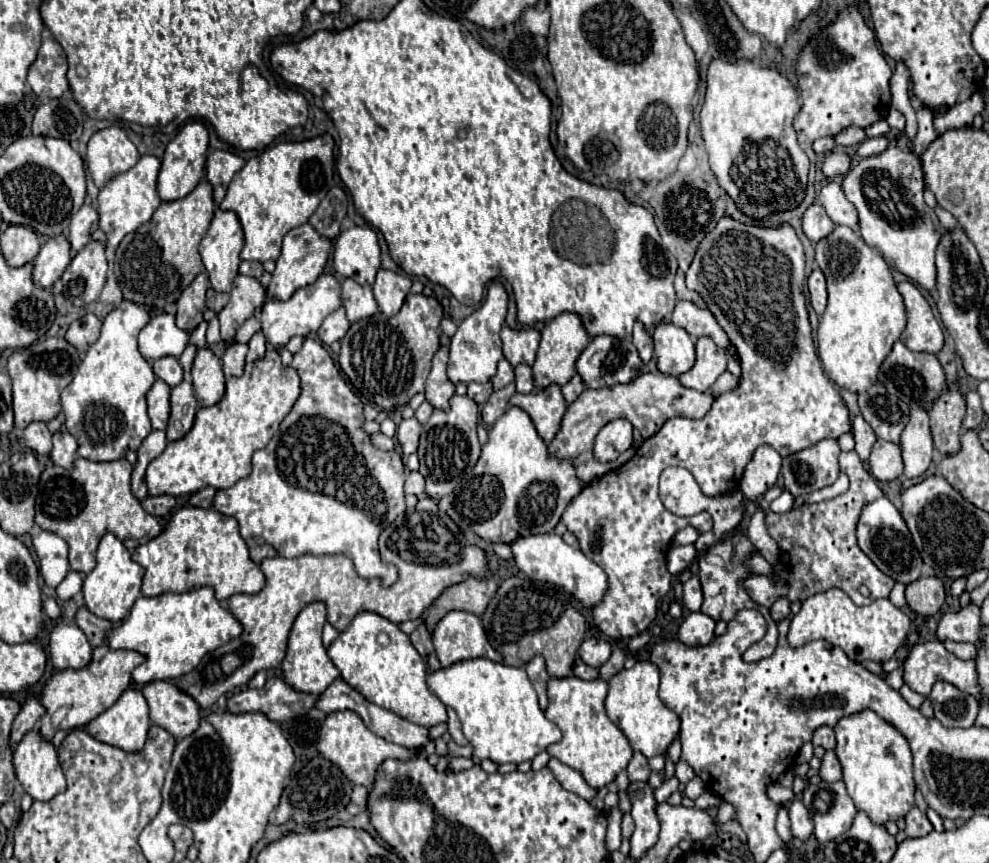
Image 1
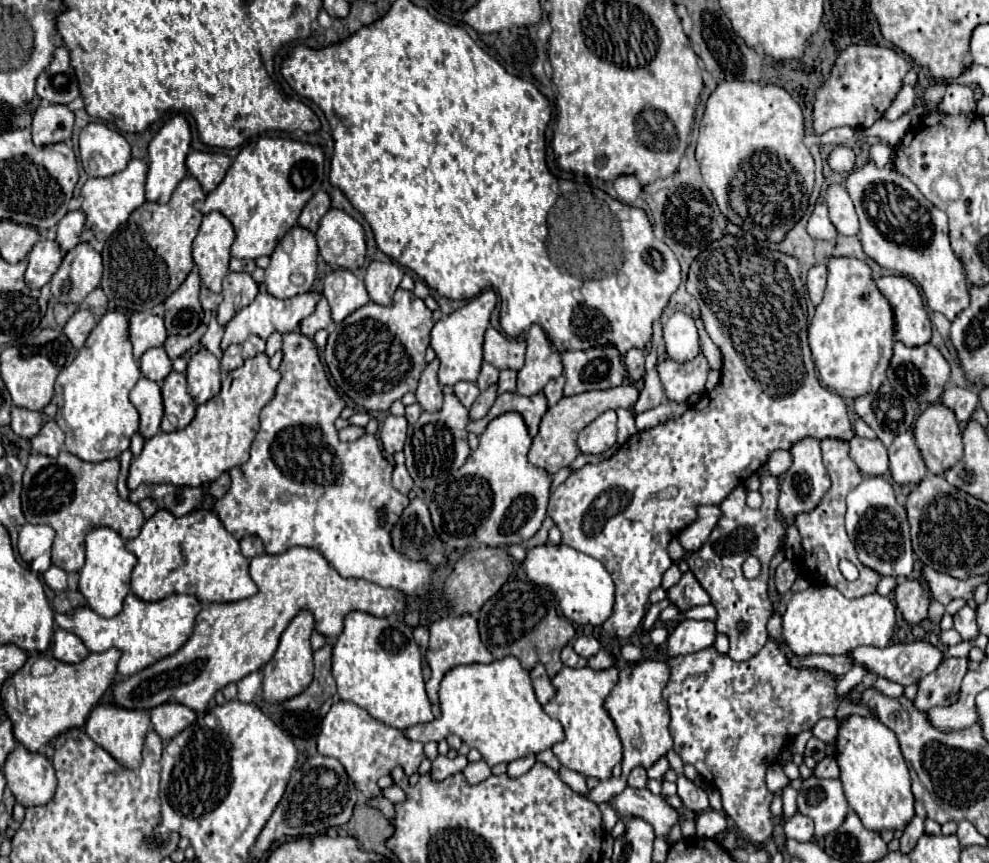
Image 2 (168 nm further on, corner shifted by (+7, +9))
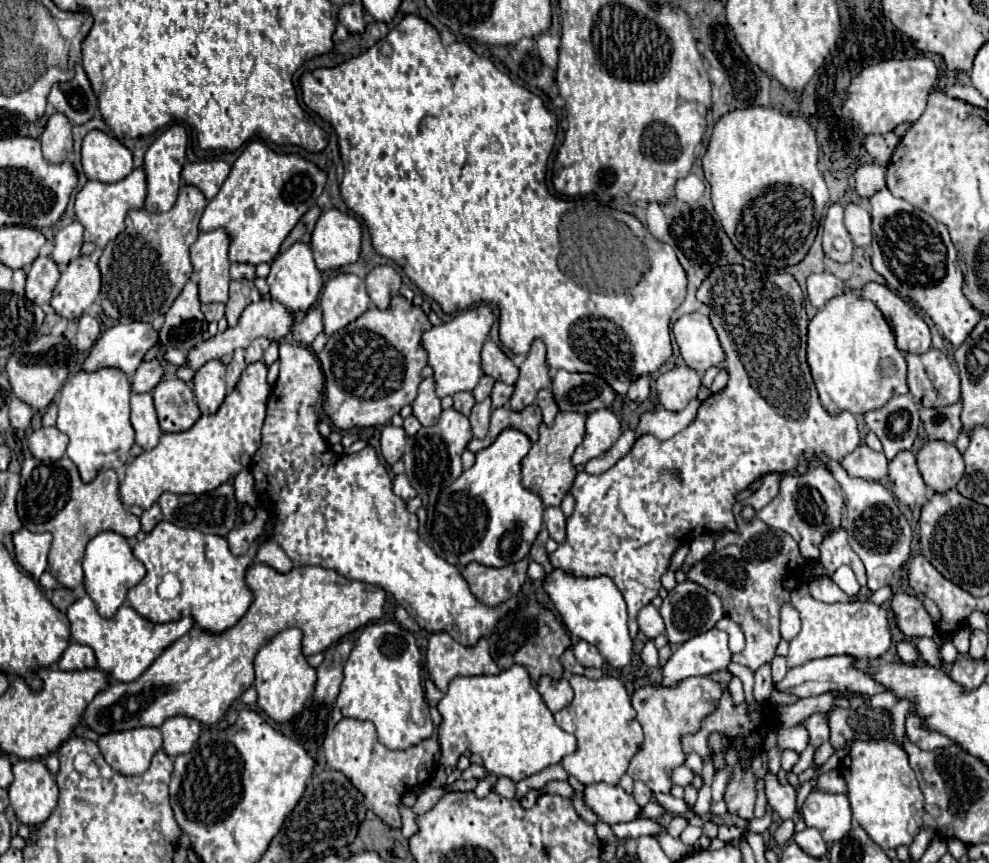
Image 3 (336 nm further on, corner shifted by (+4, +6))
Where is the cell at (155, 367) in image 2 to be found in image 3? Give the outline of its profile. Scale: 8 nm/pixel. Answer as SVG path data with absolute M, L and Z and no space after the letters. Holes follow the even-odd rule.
M158 358L150 360L150 362L142 362L136 370L136 374L132 376L132 392L150 392L154 390L154 386L162 380L164 376L164 366Z

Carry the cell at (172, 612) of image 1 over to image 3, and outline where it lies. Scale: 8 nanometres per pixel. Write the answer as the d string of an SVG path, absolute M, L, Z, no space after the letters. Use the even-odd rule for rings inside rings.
M84 596L76 600L68 610L66 616L70 620L70 630L72 638L80 644L90 646L96 652L98 660L98 670L102 670L106 676L110 676L116 682L134 682L140 678L148 666L170 646L174 644L180 636L184 636L192 626L192 618L180 618L170 624L154 624L146 618L142 618L134 608L128 604L122 604L118 612L106 620L96 612L94 602L90 596Z

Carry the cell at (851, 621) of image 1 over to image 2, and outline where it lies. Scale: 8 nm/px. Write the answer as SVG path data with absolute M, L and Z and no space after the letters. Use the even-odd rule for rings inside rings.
M813 585L805 591L793 593L787 601L783 613L783 641L799 657L813 653L843 655L863 645L887 647L895 633L895 623L895 605L889 597L871 593L847 599L831 585Z

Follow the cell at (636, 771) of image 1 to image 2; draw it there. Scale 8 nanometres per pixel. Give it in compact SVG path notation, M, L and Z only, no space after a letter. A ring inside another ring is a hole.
M633 769L629 773L627 785L629 787L645 787L647 785L647 773L645 773L645 769Z

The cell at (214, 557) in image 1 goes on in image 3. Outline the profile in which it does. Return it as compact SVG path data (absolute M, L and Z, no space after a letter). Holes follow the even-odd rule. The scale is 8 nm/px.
M164 520L134 546L134 556L146 566L148 572L140 584L130 588L126 600L142 618L150 622L166 624L180 620L182 616L190 616L204 632L220 634L232 628L246 614L252 602L252 592L244 582L244 574L252 558L232 556L228 542L222 536L178 528L176 524ZM168 572L174 572L182 584L176 600L162 600L156 592L162 576Z

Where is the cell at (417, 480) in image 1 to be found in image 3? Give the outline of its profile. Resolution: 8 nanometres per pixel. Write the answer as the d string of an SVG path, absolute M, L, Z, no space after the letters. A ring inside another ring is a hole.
M404 474L396 476L396 480L394 480L394 494L396 494L396 496L400 496L402 500L410 500L410 498L414 498L414 496L416 496L414 488L410 486L410 482L406 480L406 476L404 476Z

